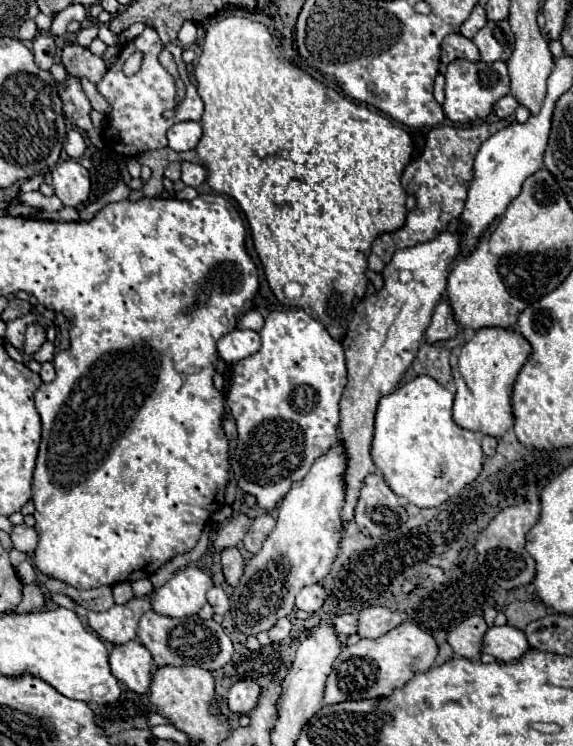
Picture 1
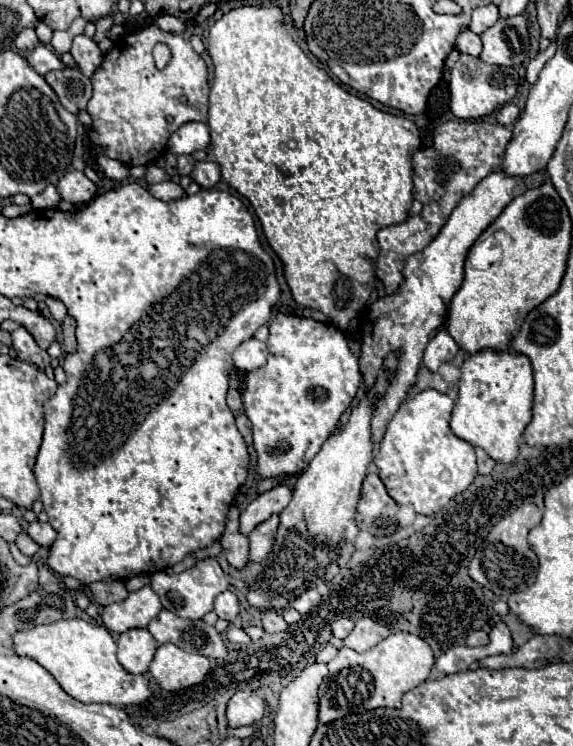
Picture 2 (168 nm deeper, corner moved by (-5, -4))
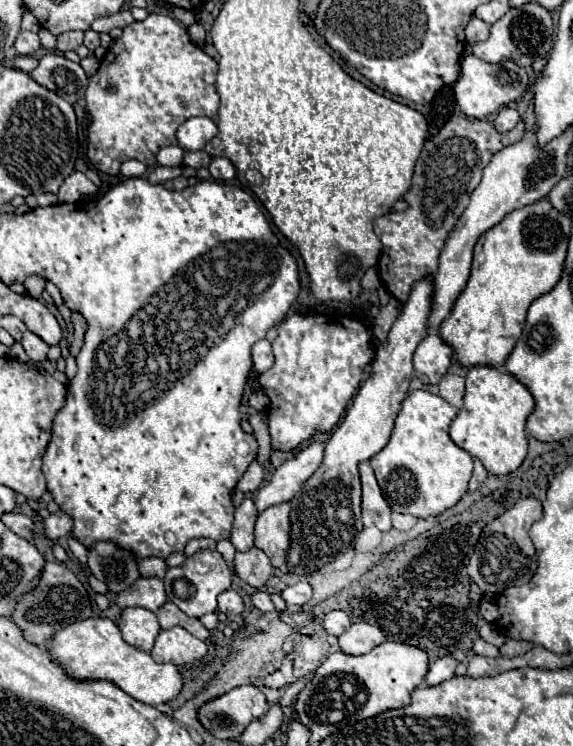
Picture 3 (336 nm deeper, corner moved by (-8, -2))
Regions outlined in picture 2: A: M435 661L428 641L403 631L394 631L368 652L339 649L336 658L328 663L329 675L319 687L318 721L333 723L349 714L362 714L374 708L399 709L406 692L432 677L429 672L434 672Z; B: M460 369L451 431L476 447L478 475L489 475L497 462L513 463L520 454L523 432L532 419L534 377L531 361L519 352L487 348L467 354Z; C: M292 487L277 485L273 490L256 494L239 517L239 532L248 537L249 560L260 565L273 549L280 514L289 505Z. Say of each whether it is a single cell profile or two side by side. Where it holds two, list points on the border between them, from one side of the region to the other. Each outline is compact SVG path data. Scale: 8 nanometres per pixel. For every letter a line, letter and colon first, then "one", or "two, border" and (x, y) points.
A: one
B: two, border (476, 447), (482, 447), (498, 461)
C: two, border (279, 515), (273, 514), (265, 519), (248, 536)

